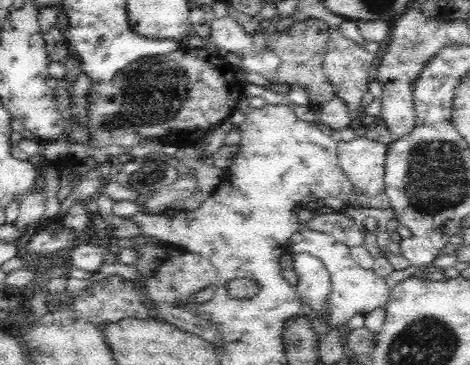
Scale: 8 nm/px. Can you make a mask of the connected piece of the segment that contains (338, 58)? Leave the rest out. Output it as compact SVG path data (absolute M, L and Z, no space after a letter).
M338 29L330 30L327 54L325 55L322 69L328 77L328 82L333 86L333 91L349 106L352 118L356 118L357 109L367 92L367 78L374 71L378 55L370 54L360 48L356 42L344 37Z

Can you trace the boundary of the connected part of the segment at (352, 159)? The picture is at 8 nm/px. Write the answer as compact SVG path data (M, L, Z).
M365 135L338 142L339 165L360 194L375 197L383 191L386 151L387 145Z

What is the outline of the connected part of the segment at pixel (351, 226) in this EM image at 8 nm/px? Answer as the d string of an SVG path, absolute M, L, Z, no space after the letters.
M342 212L318 215L307 224L307 227L331 235L336 242L348 248L365 246L365 233L350 215Z

